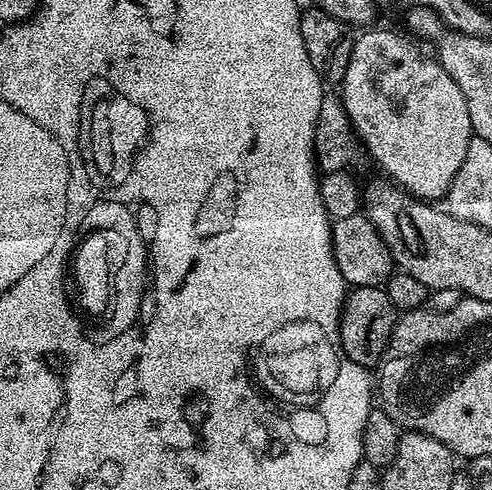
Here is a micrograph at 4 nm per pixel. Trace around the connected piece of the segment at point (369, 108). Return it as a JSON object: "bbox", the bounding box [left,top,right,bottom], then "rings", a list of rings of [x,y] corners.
{"bbox":[339,29,474,201],"rings":[[[365,29],[360,32],[354,38],[353,41],[353,48],[351,49],[351,61],[347,65],[347,73],[345,74],[345,79],[343,82],[339,84],[339,94],[341,96],[341,102],[344,103],[345,105],[345,112],[349,114],[349,120],[352,121],[353,123],[353,129],[357,133],[357,138],[360,140],[360,142],[363,144],[364,150],[367,152],[369,151],[369,155],[371,158],[374,159],[375,162],[378,163],[379,166],[382,167],[384,174],[388,176],[392,182],[396,183],[398,187],[401,188],[402,191],[407,191],[409,192],[410,195],[413,196],[414,199],[424,199],[426,201],[441,201],[444,200],[445,195],[449,191],[449,186],[451,185],[451,181],[455,181],[455,173],[459,173],[459,165],[463,165],[463,157],[467,157],[467,149],[469,148],[469,142],[473,139],[474,133],[473,133],[473,126],[471,125],[471,113],[467,113],[467,101],[463,97],[462,91],[459,89],[459,85],[455,85],[455,81],[451,76],[447,74],[441,67],[440,62],[436,58],[433,59],[428,59],[427,56],[424,55],[423,52],[420,51],[419,48],[416,47],[415,44],[412,43],[414,40],[412,38],[409,39],[404,39],[403,36],[401,35],[396,35],[395,32],[393,31],[369,31],[373,29]]]}

